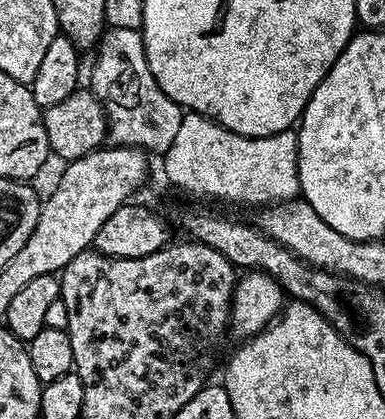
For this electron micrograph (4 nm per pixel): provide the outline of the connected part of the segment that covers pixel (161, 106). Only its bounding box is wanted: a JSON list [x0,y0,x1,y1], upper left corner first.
[89,25,183,153]

